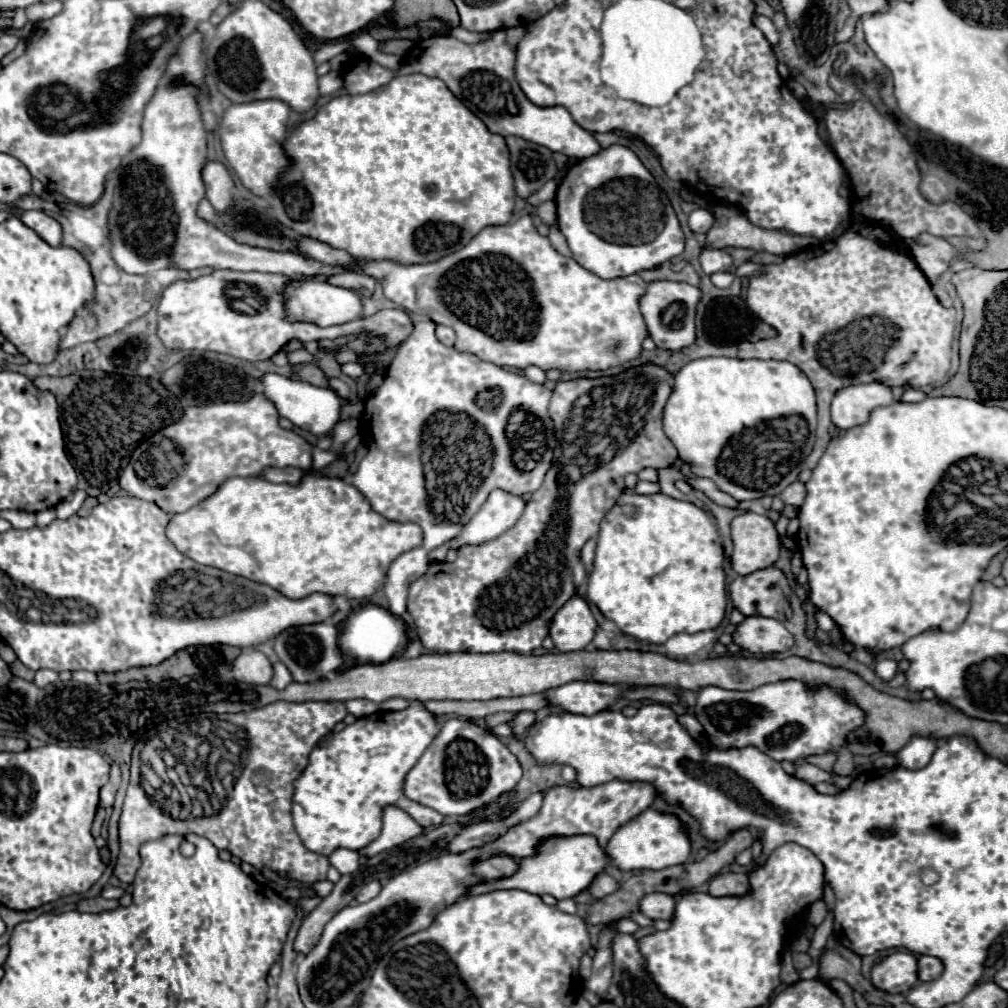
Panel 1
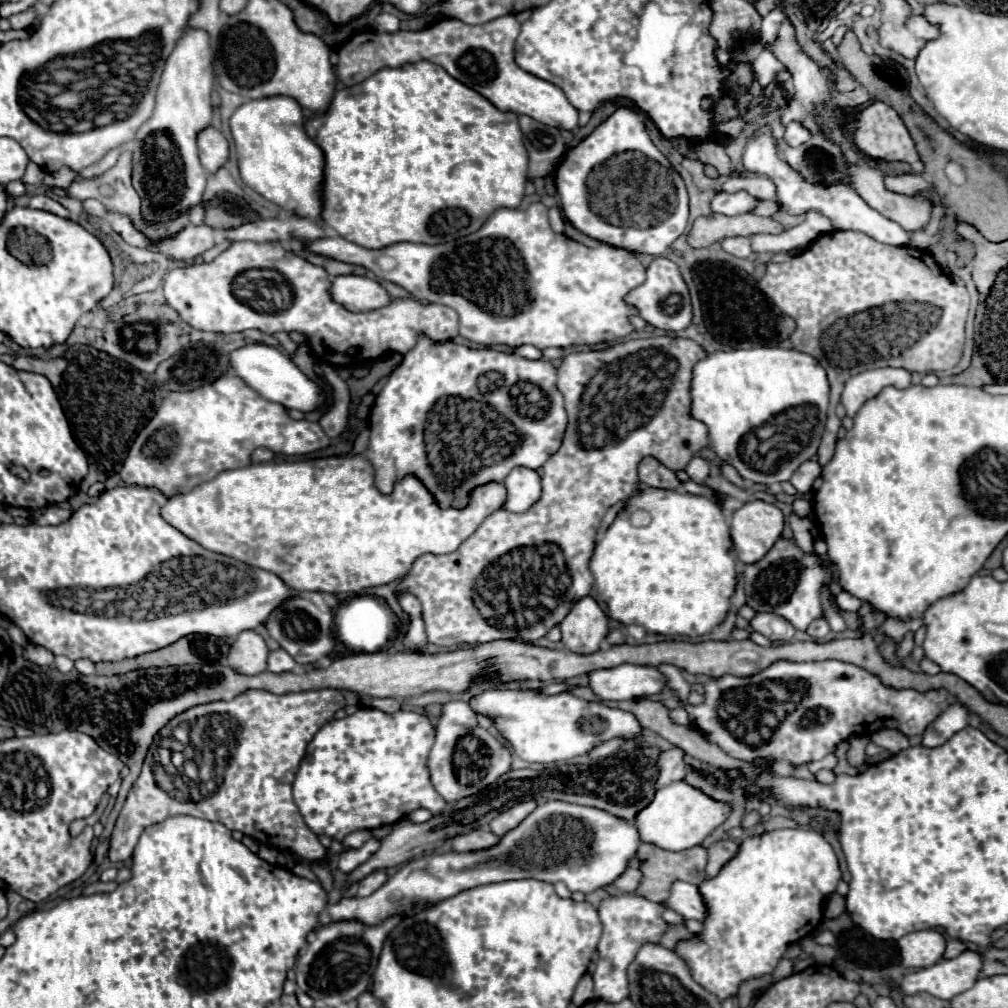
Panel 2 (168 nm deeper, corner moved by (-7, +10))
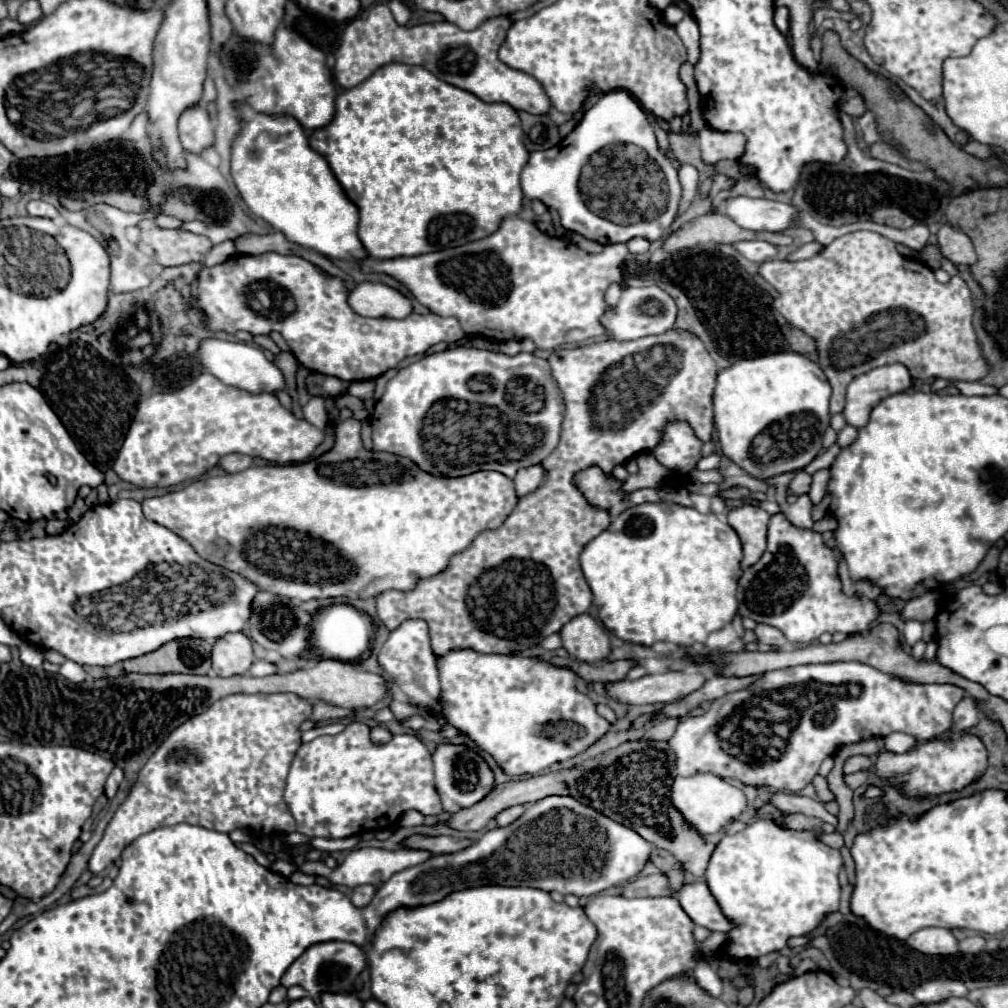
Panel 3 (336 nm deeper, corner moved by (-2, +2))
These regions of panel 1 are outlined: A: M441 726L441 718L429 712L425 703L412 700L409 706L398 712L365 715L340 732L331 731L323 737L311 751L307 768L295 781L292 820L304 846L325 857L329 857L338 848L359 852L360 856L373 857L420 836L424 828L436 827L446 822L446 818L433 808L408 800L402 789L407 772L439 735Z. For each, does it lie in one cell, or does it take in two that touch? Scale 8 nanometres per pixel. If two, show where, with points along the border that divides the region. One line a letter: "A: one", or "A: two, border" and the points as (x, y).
A: two, border (424, 827), (400, 807), (388, 804), (381, 815), (381, 830), (378, 836), (358, 851)

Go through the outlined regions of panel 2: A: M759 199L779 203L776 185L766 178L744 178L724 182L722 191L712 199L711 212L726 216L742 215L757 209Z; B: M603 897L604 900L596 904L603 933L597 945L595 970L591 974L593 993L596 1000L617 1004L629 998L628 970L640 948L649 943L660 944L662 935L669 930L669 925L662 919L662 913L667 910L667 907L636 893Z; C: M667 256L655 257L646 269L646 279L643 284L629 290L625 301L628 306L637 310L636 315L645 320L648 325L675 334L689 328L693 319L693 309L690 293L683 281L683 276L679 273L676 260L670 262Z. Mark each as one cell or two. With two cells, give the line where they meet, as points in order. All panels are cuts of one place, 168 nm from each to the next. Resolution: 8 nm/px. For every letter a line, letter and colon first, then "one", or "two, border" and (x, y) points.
A: two, border (722, 191), (732, 192), (743, 189), (759, 198)
B: one
C: one

